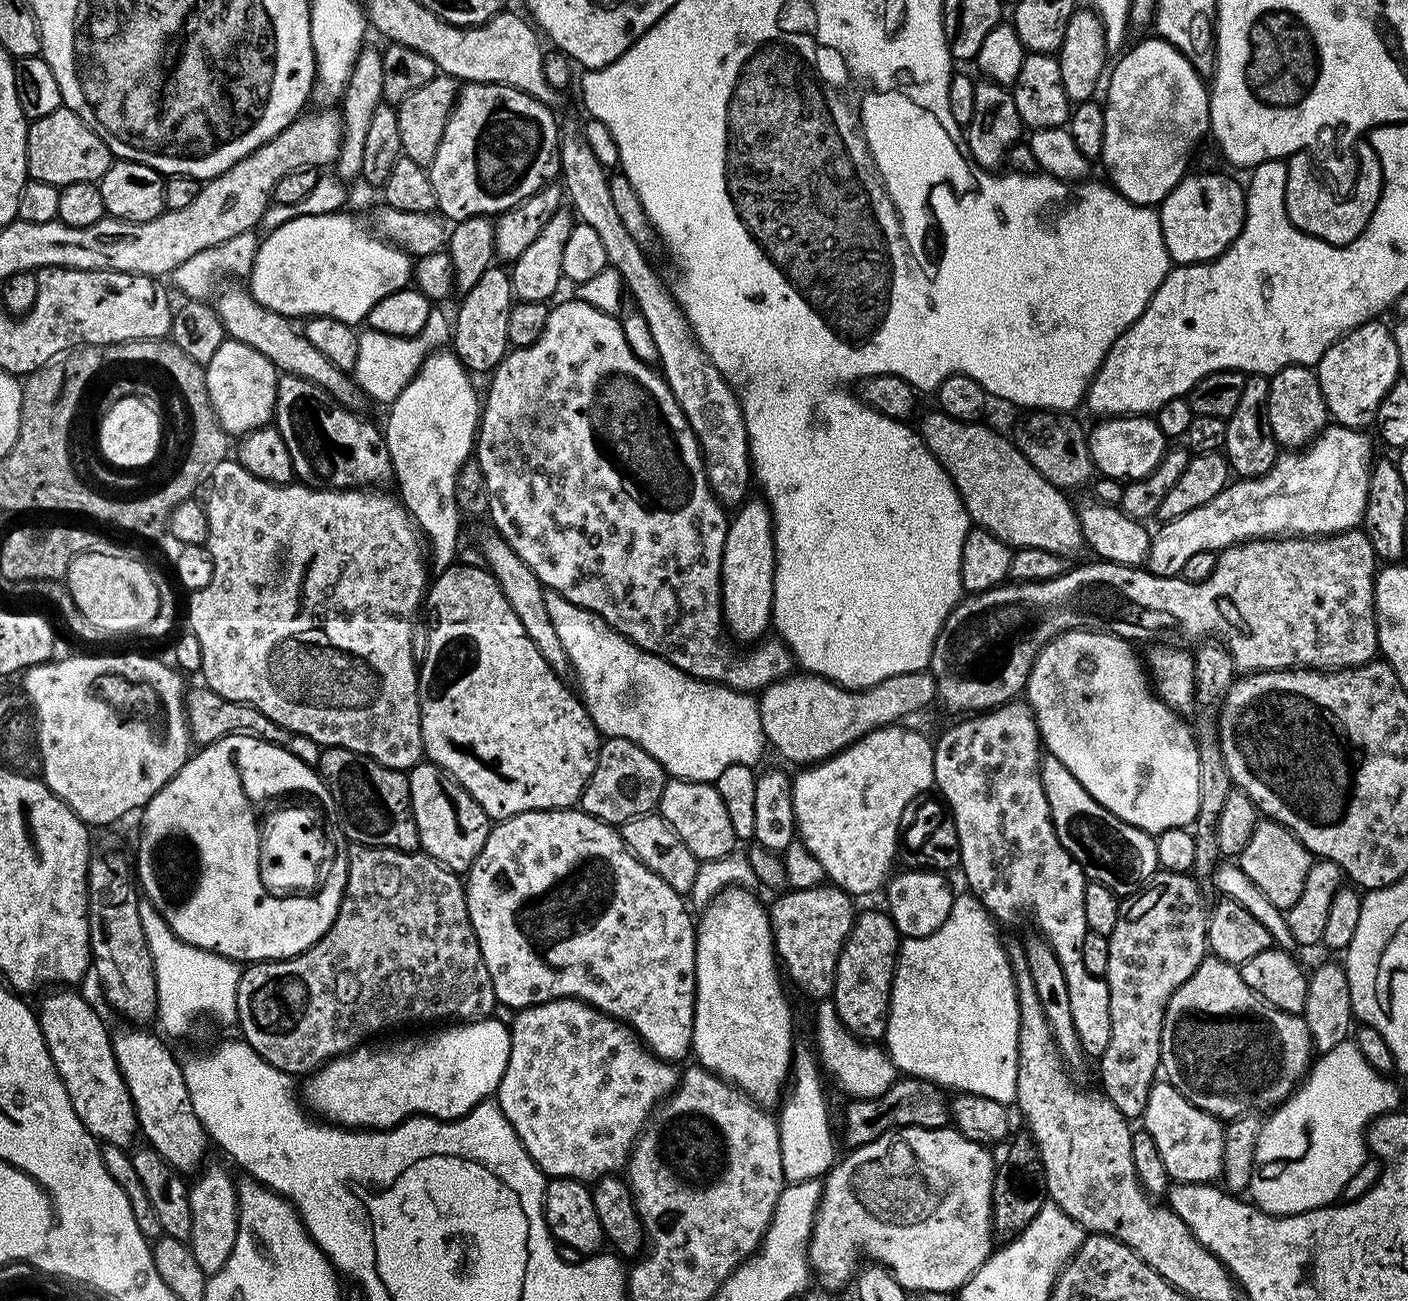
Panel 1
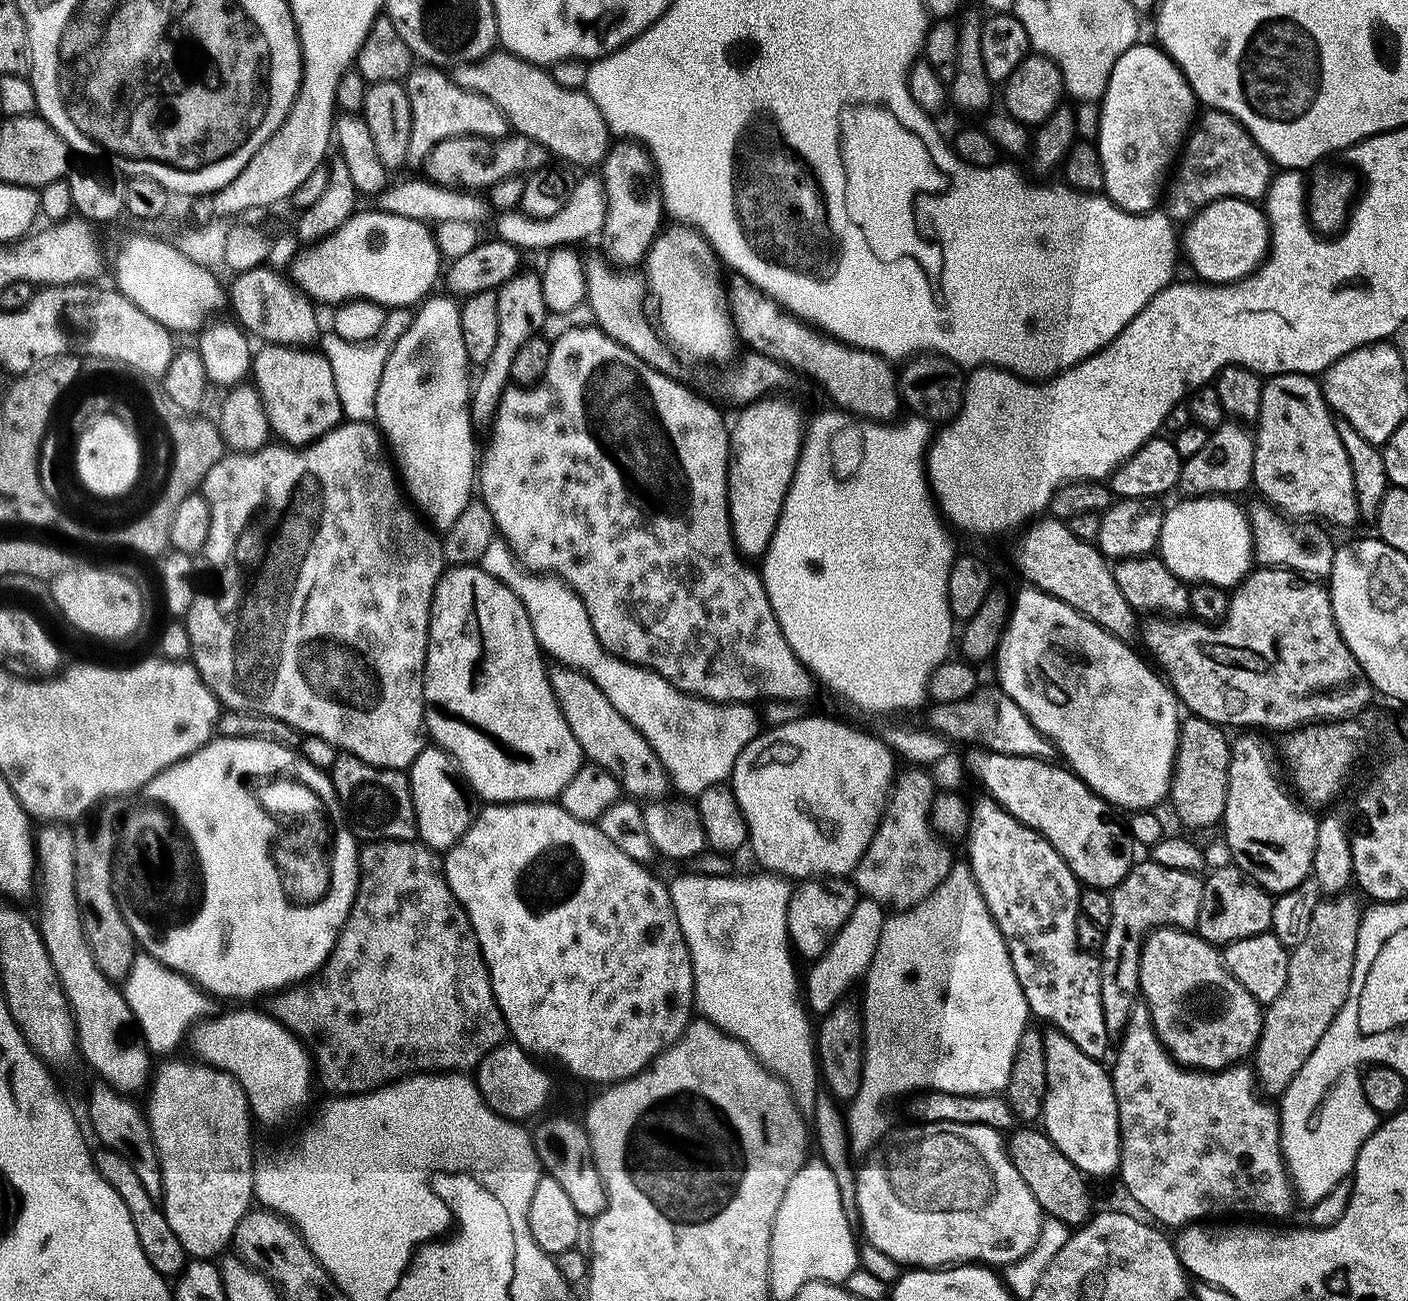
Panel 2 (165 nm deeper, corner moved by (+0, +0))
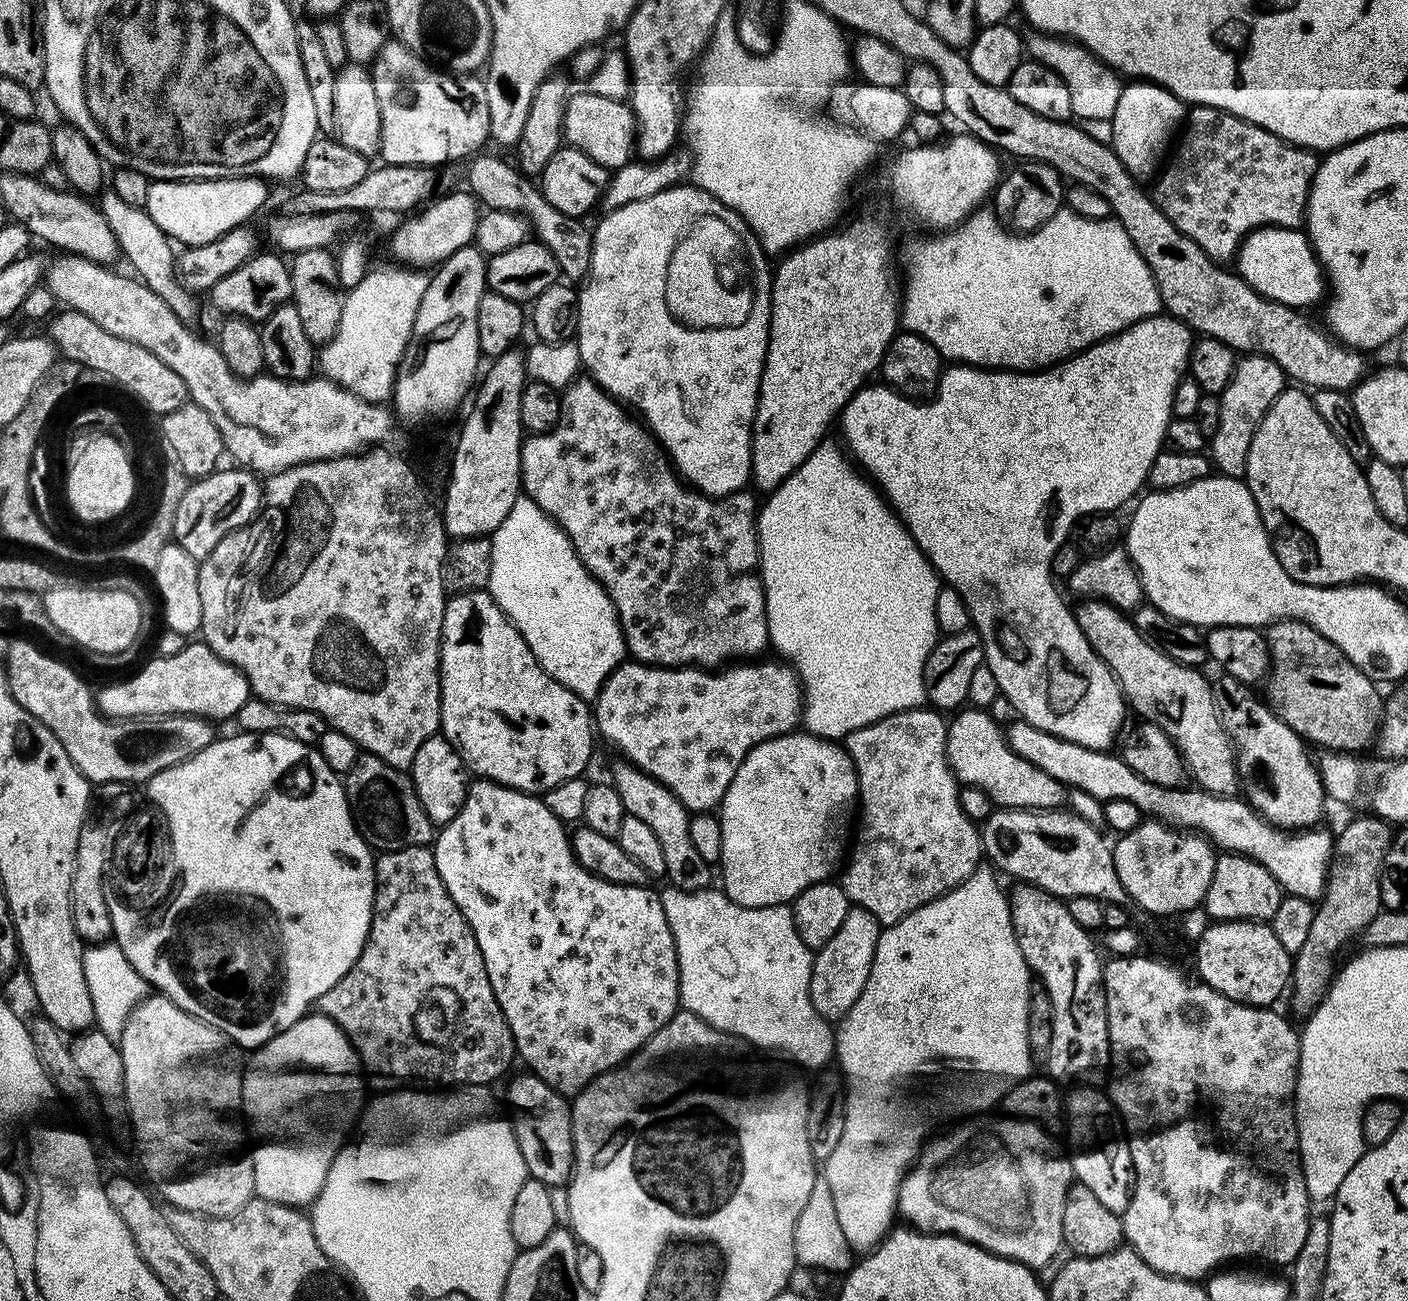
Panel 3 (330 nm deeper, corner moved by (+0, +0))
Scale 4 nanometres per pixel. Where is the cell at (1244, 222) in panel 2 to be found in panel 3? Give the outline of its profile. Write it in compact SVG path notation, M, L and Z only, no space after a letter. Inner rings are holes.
M1261 226L1252 229L1247 236L1241 239L1240 247L1236 249L1234 268L1258 295L1264 296L1266 299L1276 300L1278 303L1286 304L1297 310L1306 309L1307 304L1314 303L1320 296L1320 284L1322 288L1320 263L1312 250L1312 245L1308 243L1307 235L1296 228Z

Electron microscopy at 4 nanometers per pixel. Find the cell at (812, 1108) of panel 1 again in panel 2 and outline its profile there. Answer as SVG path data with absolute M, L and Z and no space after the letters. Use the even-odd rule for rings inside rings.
M681 874L670 880L668 893L692 959L695 1011L729 1036L743 1040L757 1060L790 1090L796 1107L812 1110L816 1107L816 1097L822 1092L822 1077L818 1071L814 1024L808 1021L802 984L799 979L796 981L796 964L792 961L794 952L788 939L786 914L790 884L775 874L760 875L764 876L733 874L710 878Z

